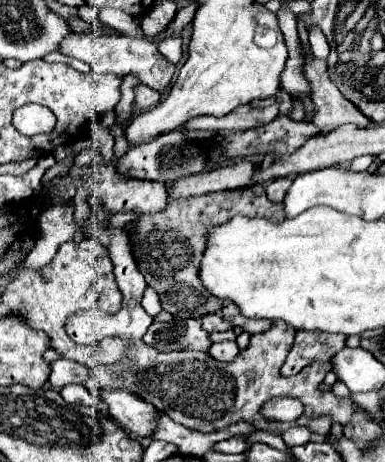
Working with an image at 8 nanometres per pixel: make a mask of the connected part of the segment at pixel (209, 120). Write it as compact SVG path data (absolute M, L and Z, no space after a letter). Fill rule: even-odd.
M274 103L266 109L240 105L238 109L230 111L224 117L194 117L192 121L184 123L182 129L186 131L246 131L260 125L266 125L279 116L279 104Z

